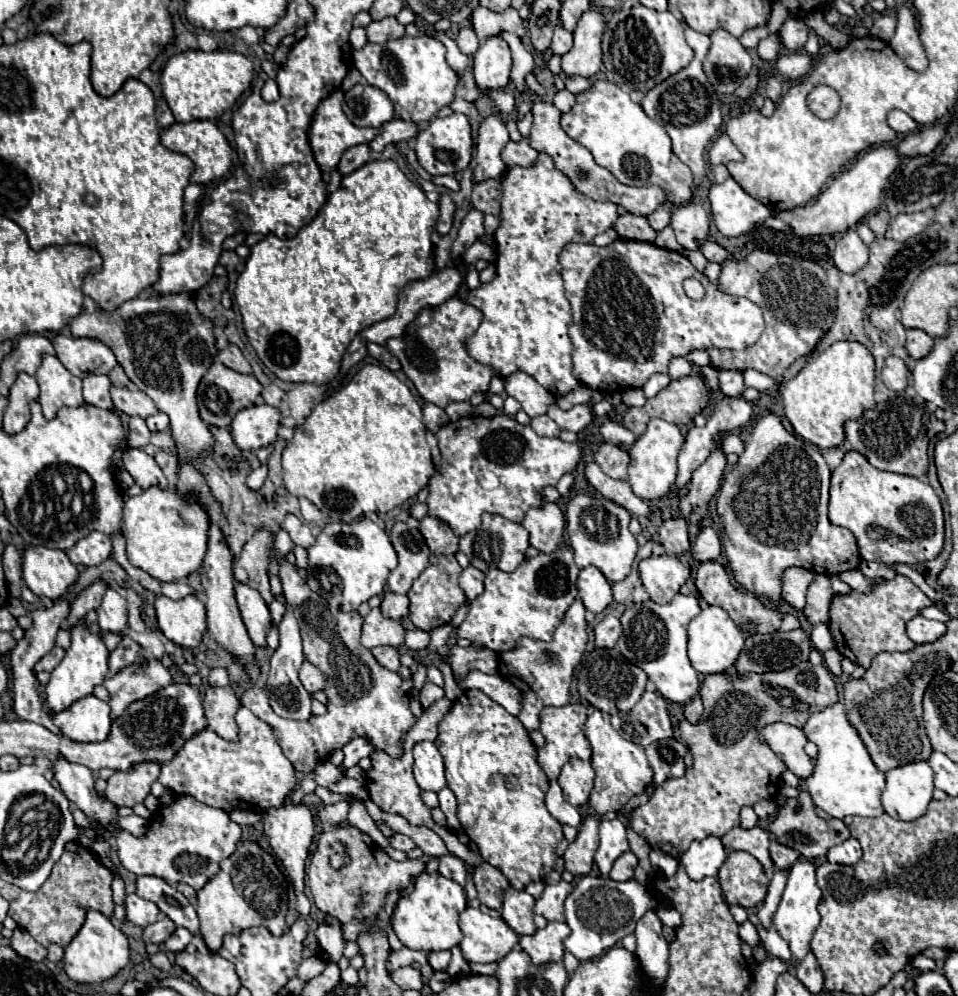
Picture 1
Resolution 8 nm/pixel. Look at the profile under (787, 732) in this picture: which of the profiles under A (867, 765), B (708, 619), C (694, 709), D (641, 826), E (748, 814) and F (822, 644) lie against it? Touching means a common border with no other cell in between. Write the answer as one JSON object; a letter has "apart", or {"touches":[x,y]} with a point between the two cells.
{"A":{"touches":[811,772]},"B":"apart","C":"apart","D":{"touches":[769,746]},"E":"apart","F":"apart"}

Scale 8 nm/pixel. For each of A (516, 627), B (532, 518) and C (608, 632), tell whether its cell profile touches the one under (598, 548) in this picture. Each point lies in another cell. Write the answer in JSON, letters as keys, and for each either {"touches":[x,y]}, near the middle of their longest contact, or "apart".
{"A":{"touches":[572,555]},"B":{"touches":[564,523]},"C":"apart"}

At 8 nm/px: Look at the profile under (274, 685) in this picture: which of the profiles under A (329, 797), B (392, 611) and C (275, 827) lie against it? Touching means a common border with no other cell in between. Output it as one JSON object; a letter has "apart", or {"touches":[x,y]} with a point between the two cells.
{"A":"apart","B":"apart","C":"apart"}

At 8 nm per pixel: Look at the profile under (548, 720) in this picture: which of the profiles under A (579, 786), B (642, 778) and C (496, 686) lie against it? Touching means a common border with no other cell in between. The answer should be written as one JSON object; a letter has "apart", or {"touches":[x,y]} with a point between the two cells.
{"A":{"touches":[568,761]},"B":{"touches":[587,737]},"C":"apart"}

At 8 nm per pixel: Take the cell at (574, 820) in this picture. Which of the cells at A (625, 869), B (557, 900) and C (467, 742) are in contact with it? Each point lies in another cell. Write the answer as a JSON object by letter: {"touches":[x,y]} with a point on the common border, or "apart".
{"A":"apart","B":"apart","C":{"touches":[547,808]}}

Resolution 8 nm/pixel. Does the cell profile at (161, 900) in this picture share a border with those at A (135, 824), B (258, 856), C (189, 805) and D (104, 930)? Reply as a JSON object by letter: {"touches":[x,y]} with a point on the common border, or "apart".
{"A":"apart","B":{"touches":[198,922]},"C":{"touches":[158,877]},"D":"apart"}

